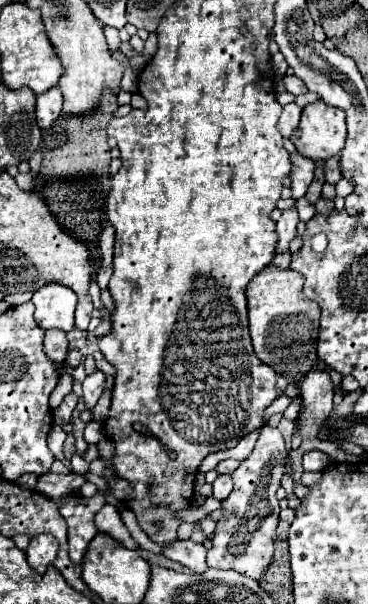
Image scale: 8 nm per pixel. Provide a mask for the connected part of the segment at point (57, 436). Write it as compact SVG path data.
M54 424L52 431L48 436L48 447L50 451L56 455L69 469L72 470L71 463L64 458L63 455L63 444L67 437L67 434L63 431L62 427Z

